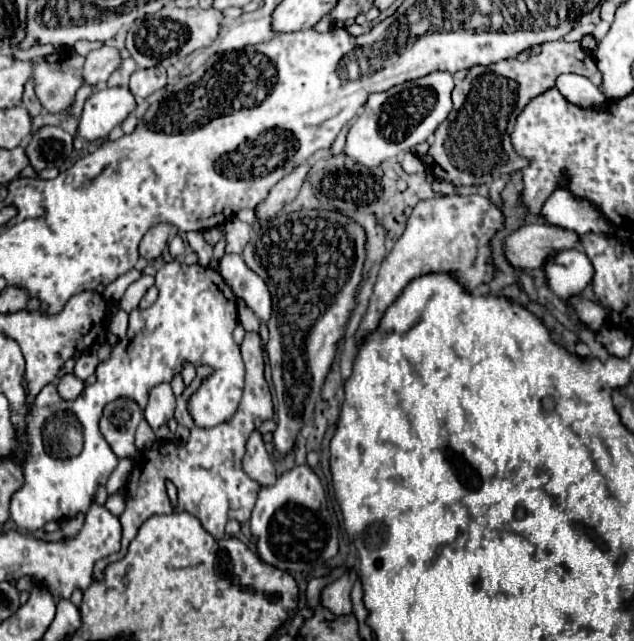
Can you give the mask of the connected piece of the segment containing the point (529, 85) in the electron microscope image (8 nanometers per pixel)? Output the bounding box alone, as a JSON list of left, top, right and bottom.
[423,41,599,185]

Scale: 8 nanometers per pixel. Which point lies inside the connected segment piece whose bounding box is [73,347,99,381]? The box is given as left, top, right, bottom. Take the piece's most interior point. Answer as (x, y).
(86, 364)

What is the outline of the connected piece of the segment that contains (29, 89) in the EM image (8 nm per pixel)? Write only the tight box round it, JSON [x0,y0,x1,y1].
[23,79,41,117]

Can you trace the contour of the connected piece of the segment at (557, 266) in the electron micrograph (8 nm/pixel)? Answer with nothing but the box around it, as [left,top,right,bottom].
[545,249,593,305]

